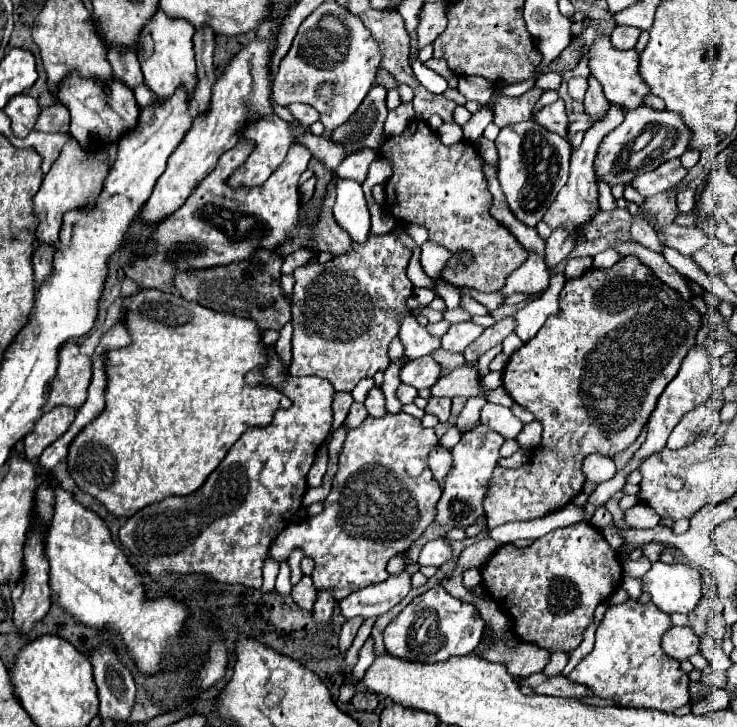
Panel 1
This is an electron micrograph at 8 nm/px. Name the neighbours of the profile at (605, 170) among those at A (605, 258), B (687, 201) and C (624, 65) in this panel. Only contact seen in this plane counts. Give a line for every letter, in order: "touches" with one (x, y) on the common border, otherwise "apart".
A: apart
B: apart
C: touches (635, 108)

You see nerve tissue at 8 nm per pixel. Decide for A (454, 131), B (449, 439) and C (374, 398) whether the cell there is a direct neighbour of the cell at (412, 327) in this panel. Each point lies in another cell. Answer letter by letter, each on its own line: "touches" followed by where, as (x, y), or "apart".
A: apart
B: apart
C: apart

